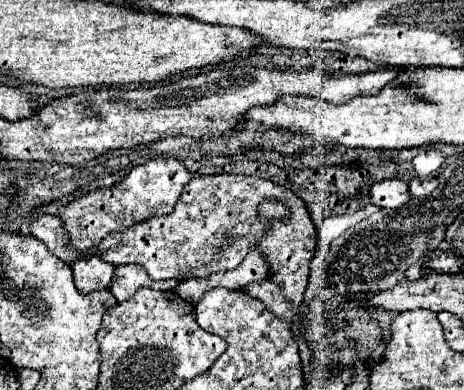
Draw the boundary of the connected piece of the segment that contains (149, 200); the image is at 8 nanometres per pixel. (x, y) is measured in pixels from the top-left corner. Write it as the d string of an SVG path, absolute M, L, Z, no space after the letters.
M168 157L168 159L152 159L144 165L134 167L118 185L110 189L98 189L80 199L74 199L64 209L60 209L60 217L64 227L74 241L74 247L80 251L98 245L102 237L114 231L124 231L130 225L136 225L154 215L162 215L164 207L174 207L178 195L184 185L190 181L190 173L184 163Z

